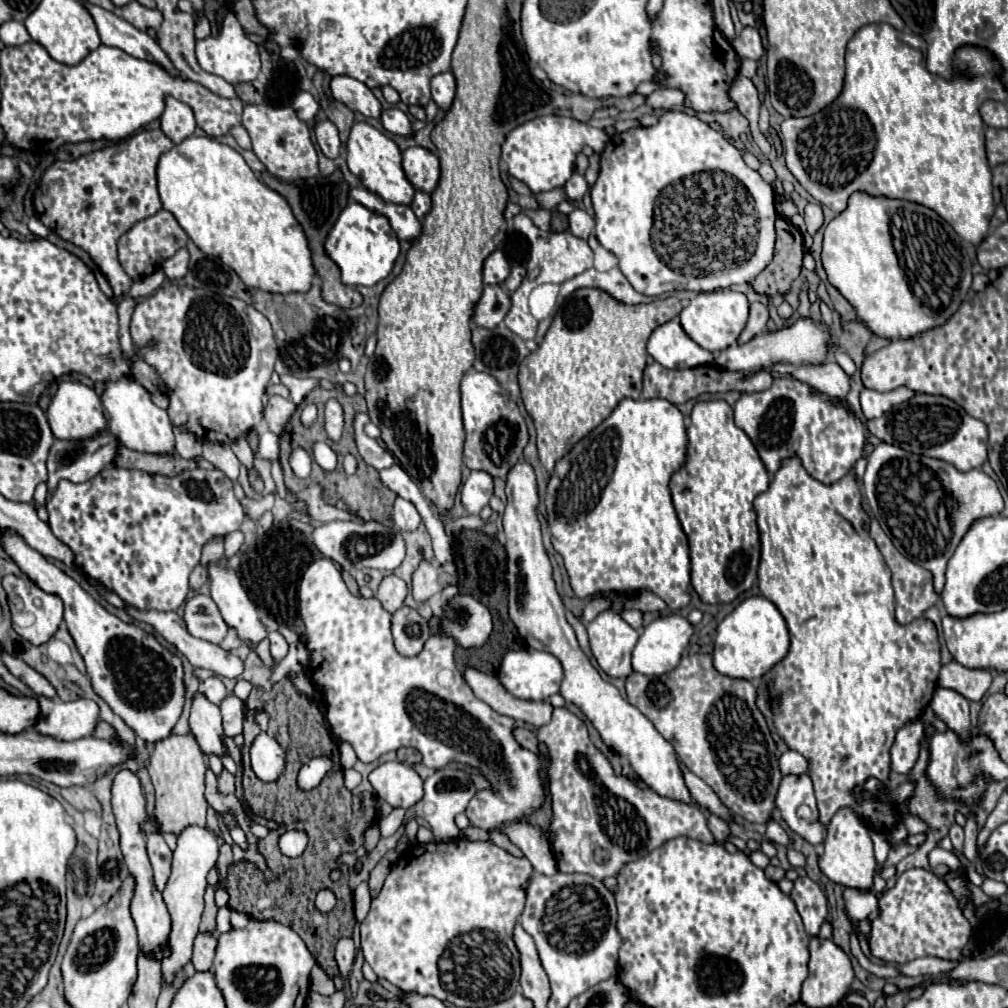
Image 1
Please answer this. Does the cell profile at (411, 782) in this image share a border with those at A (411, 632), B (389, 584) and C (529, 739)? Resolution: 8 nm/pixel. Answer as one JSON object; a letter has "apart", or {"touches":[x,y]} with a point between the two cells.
{"A":"apart","B":"apart","C":"apart"}

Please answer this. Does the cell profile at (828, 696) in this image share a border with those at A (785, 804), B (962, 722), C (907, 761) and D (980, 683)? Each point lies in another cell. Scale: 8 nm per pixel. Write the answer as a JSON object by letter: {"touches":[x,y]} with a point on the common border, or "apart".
{"A":{"touches":[815,799]},"B":{"touches":[931,694]},"C":{"touches":[894,739]},"D":{"touches":[938,674]}}

